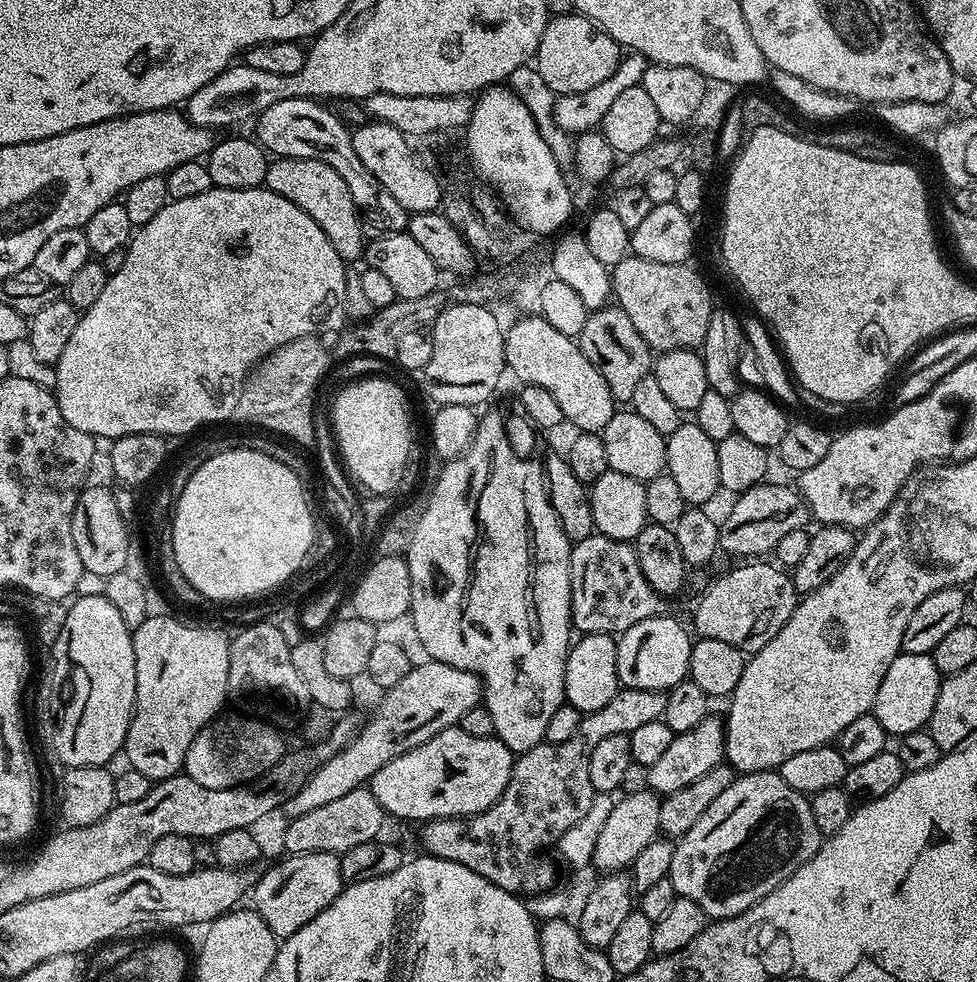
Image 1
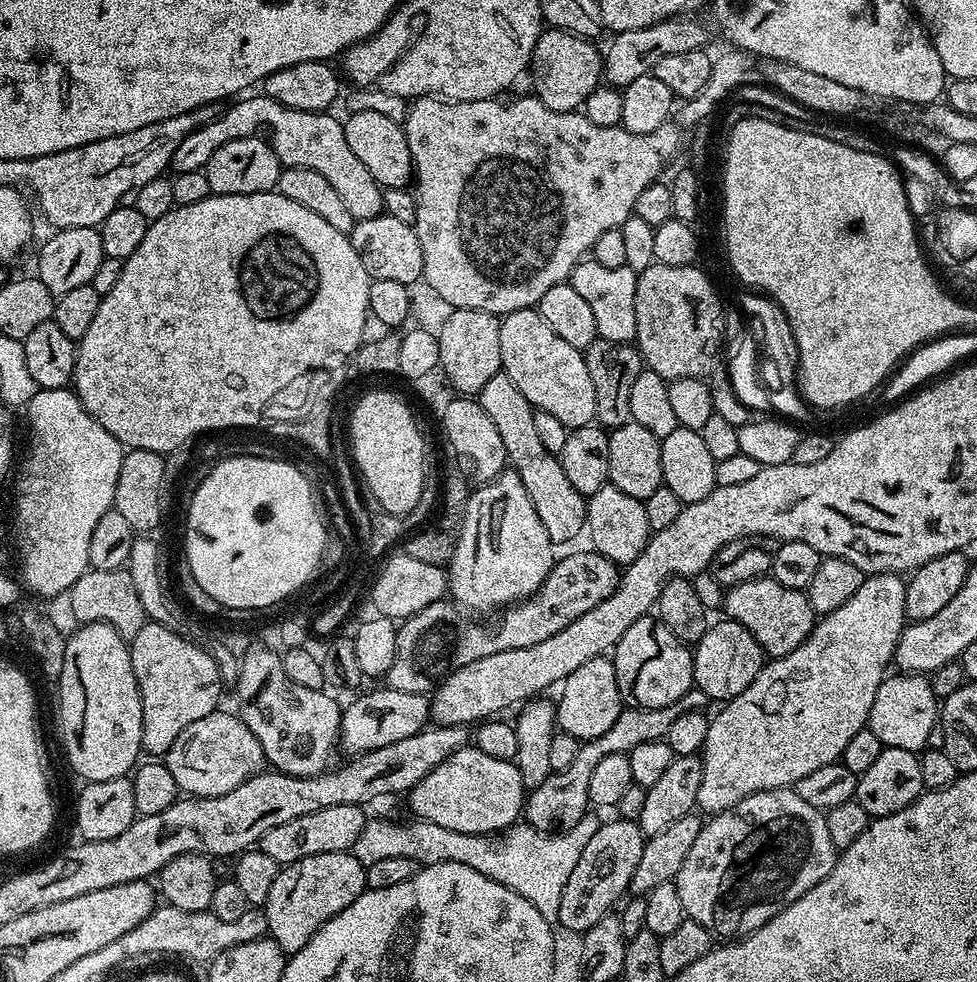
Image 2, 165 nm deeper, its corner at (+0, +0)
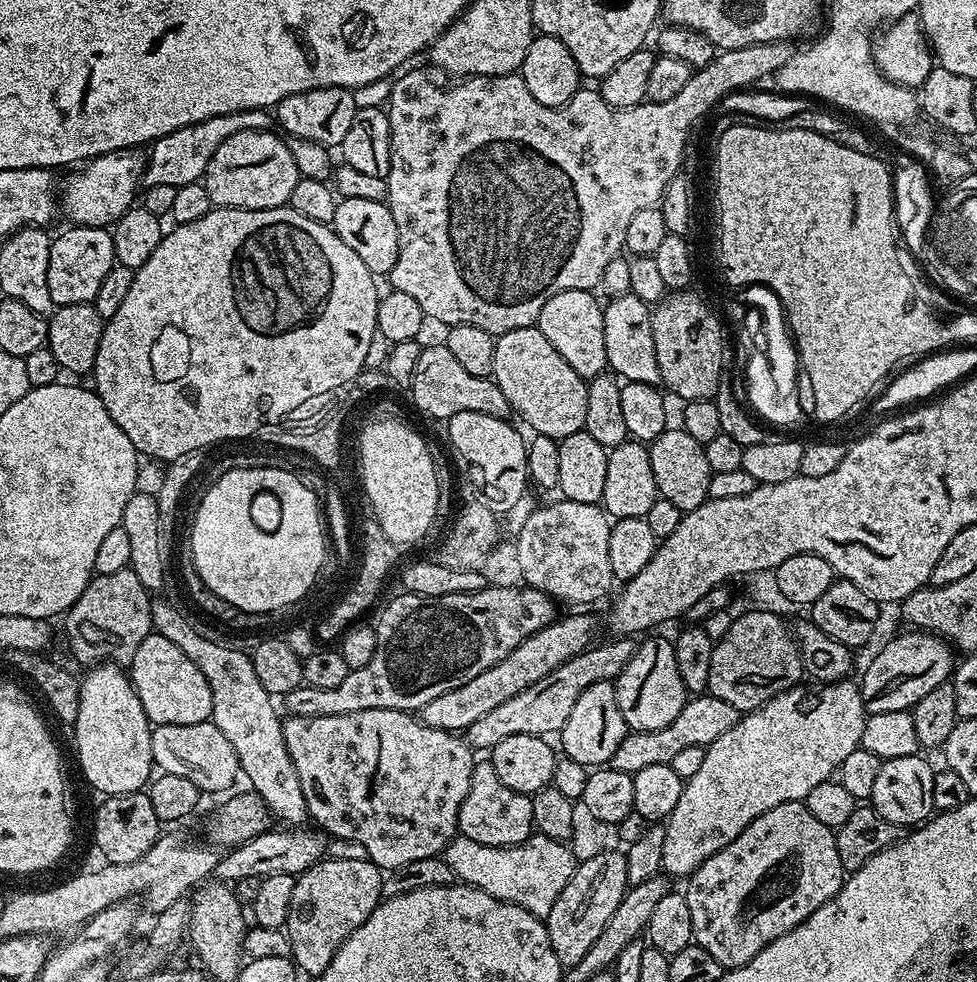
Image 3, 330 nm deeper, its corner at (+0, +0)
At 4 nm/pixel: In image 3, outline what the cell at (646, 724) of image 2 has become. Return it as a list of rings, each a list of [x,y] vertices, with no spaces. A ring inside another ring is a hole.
[[[711,694],[693,695],[682,706],[682,714],[678,714],[678,718],[670,722],[670,726],[662,726],[662,730],[649,732],[629,731],[628,735],[622,738],[622,746],[614,750],[610,766],[614,770],[634,773],[645,766],[671,764],[678,753],[686,750],[686,746],[698,746],[705,749],[718,738],[722,738],[722,734],[726,734],[730,726],[738,723],[741,715],[737,708],[730,706],[730,702],[722,702],[722,698]]]

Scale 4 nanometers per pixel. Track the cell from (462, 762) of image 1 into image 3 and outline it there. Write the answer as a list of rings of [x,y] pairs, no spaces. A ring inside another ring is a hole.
[[[491,762],[477,763],[472,770],[470,790],[460,807],[459,835],[474,838],[486,846],[510,846],[526,842],[533,835],[532,796],[527,792],[510,790]]]

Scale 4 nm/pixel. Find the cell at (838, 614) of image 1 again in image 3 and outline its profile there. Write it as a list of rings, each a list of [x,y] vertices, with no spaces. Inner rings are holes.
[[[841,678],[812,686],[816,688],[807,688],[807,683],[801,682],[795,688],[786,688],[761,708],[743,713],[738,723],[730,726],[722,738],[704,749],[701,768],[686,781],[682,798],[678,798],[678,806],[674,806],[663,825],[660,867],[669,877],[691,876],[706,858],[710,858],[710,854],[734,842],[734,838],[738,838],[738,834],[742,834],[742,830],[754,822],[754,818],[786,802],[807,801],[810,790],[814,790],[818,782],[826,782],[837,775],[850,750],[860,747],[866,719],[859,683],[852,681],[851,684],[850,681]]]

